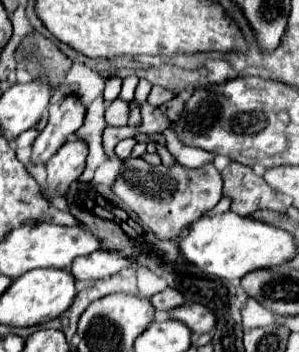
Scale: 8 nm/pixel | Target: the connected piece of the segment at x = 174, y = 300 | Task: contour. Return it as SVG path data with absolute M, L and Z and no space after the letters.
M167 287L165 291L159 291L151 297L151 305L157 309L157 311L169 311L173 307L179 307L183 303L183 295L177 291L177 289L171 289Z

